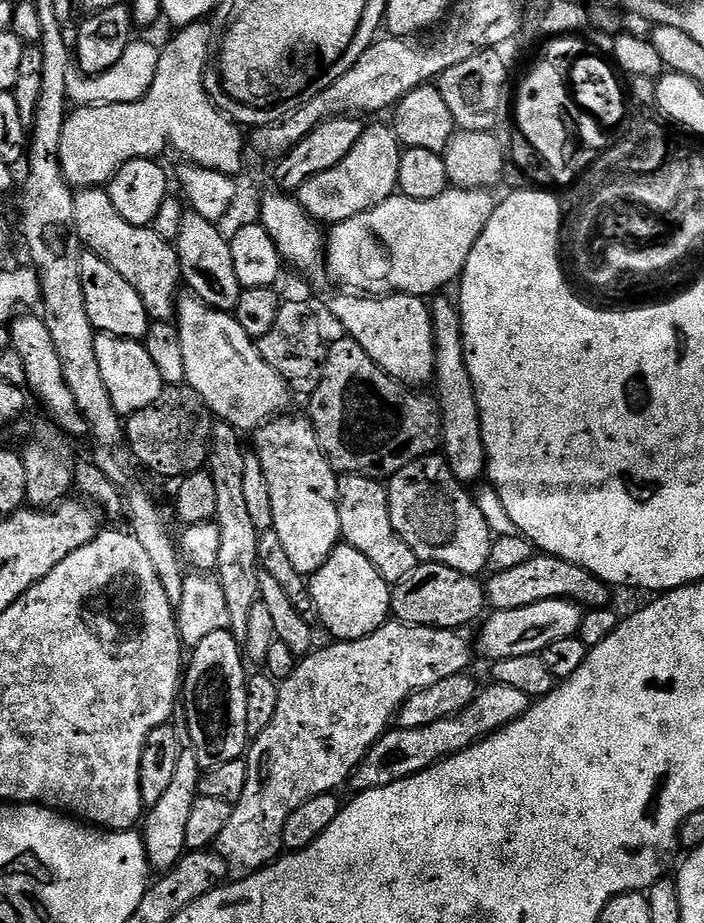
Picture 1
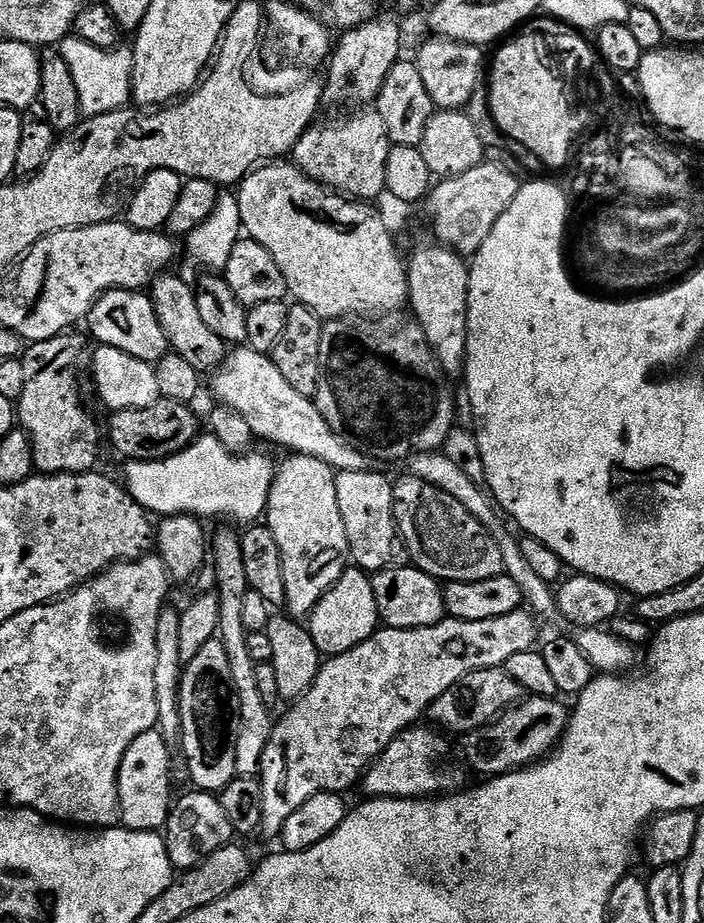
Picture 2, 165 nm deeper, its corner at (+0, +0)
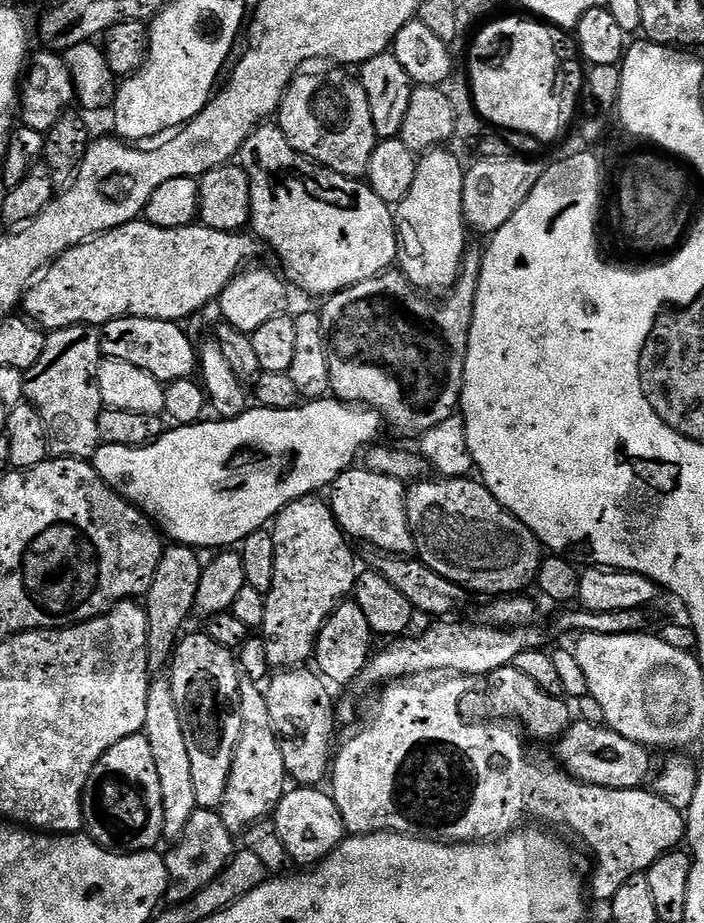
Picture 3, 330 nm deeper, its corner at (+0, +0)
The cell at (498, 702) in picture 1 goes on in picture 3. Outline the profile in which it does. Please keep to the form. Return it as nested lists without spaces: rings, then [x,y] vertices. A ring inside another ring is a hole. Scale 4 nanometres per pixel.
[[[583,718],[570,725],[568,731],[555,741],[554,748],[555,759],[564,771],[590,786],[602,786],[610,790],[644,788],[654,776],[653,753],[649,749],[638,742],[630,742],[630,738],[622,738],[622,734],[604,724],[591,724]]]

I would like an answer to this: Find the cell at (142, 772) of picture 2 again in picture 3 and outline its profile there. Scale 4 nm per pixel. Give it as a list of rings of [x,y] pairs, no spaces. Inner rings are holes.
[[[142,734],[122,738],[98,758],[94,770],[84,787],[83,831],[94,841],[111,852],[146,852],[157,847],[163,837],[163,804],[161,783],[150,745]]]

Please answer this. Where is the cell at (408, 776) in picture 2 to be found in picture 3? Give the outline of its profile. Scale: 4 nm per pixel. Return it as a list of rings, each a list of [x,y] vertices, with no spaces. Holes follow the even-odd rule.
[[[452,674],[447,678],[433,680],[436,680],[433,684],[424,684],[428,682],[417,682],[415,679],[405,678],[383,685],[379,689],[380,697],[365,710],[364,721],[361,722],[360,729],[341,748],[339,745],[330,765],[330,785],[332,784],[330,795],[334,798],[334,802],[342,814],[345,829],[351,835],[365,836],[371,832],[397,832],[403,836],[419,836],[421,840],[436,840],[440,844],[474,844],[491,842],[497,838],[509,836],[510,833],[529,822],[539,822],[541,825],[551,826],[556,830],[569,828],[592,851],[592,856],[596,859],[596,869],[592,872],[592,880],[590,876],[590,892],[591,895],[593,892],[598,899],[604,900],[604,902],[612,901],[614,894],[618,894],[622,882],[627,882],[632,876],[647,873],[648,868],[654,866],[654,862],[658,862],[658,858],[662,858],[667,852],[677,851],[685,843],[685,813],[681,809],[670,806],[670,802],[666,798],[657,796],[655,792],[644,788],[610,790],[602,786],[590,786],[569,776],[563,767],[557,766],[555,763],[540,765],[538,761],[528,757],[528,748],[524,745],[525,737],[511,723],[467,724],[464,721],[464,716],[460,713],[460,699],[468,692],[469,681],[465,677]]]

